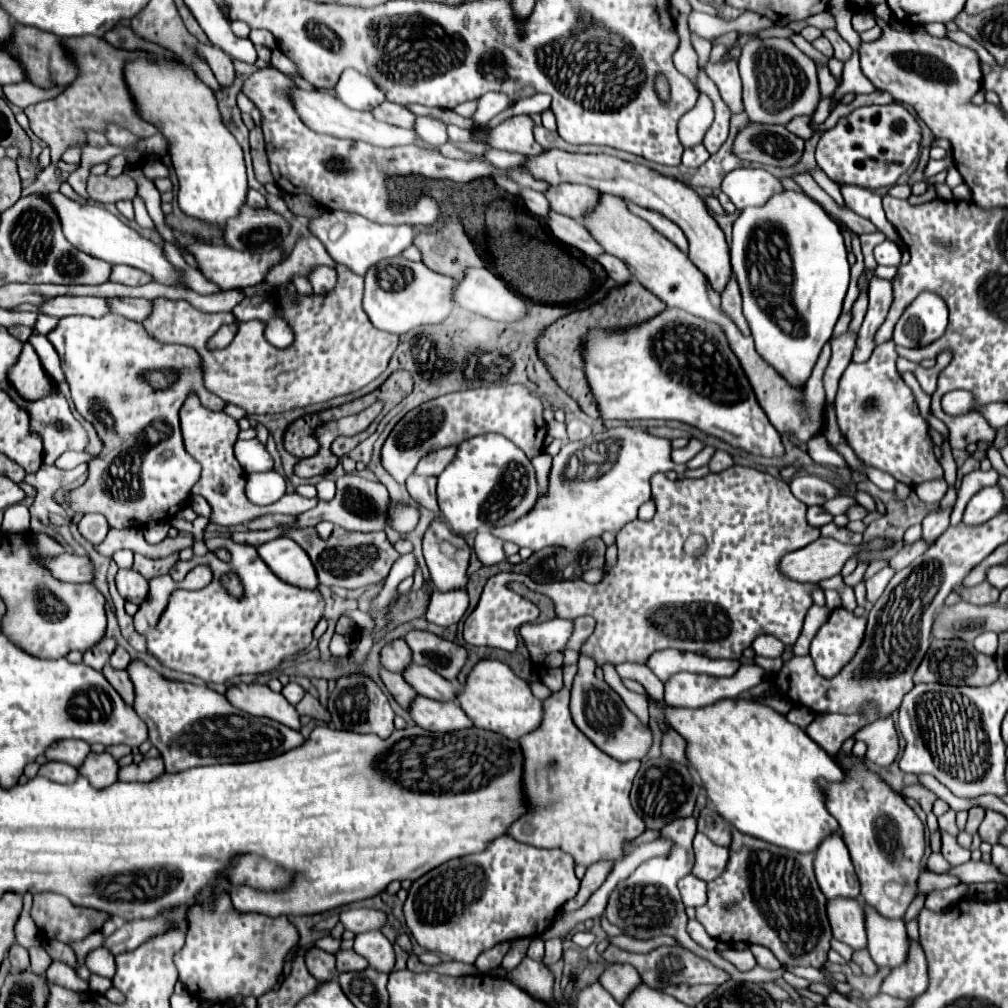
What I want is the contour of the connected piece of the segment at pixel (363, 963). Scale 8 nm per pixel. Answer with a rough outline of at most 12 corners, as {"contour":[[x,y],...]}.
{"contour":[[338,951],[338,973],[362,971],[370,963],[356,951]]}

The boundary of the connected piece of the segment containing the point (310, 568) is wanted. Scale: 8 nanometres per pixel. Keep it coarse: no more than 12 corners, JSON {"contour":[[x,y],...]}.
{"contour":[[288,537],[258,545],[258,555],[282,579],[318,587],[306,551]]}

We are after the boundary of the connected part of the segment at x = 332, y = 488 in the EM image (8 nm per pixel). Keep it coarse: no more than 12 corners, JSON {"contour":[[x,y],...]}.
{"contour":[[328,477],[316,485],[318,499],[332,499],[334,481]]}

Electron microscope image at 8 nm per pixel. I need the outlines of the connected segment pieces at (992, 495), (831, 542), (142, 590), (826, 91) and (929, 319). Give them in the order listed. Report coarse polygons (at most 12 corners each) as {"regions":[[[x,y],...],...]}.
{"regions":[[[986,487],[966,505],[964,525],[982,525],[1004,507],[1000,489]],[[820,537],[778,563],[798,583],[838,575],[860,547]],[[120,569],[116,587],[126,601],[140,605],[148,581],[134,569]],[[818,69],[820,99],[832,95],[838,81],[828,69]],[[920,293],[896,323],[892,341],[920,349],[948,327],[948,307]]]}

